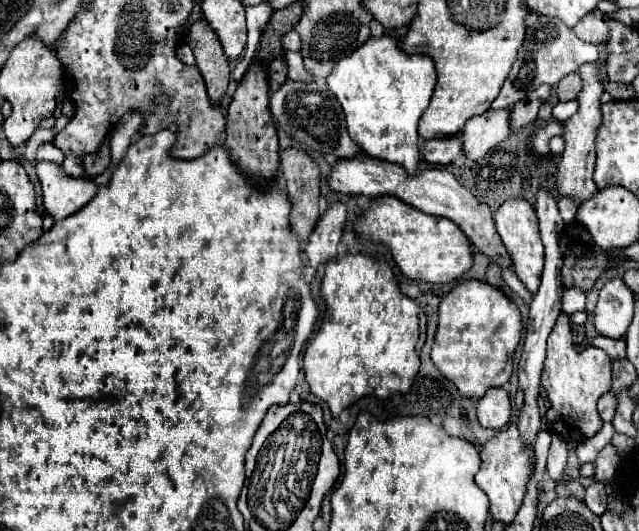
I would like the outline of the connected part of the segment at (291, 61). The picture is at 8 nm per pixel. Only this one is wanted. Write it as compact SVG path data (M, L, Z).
M286 52L284 56L288 60L288 78L290 80L300 80L300 82L312 82L314 80L314 76L304 66L302 54L298 54L298 52Z

